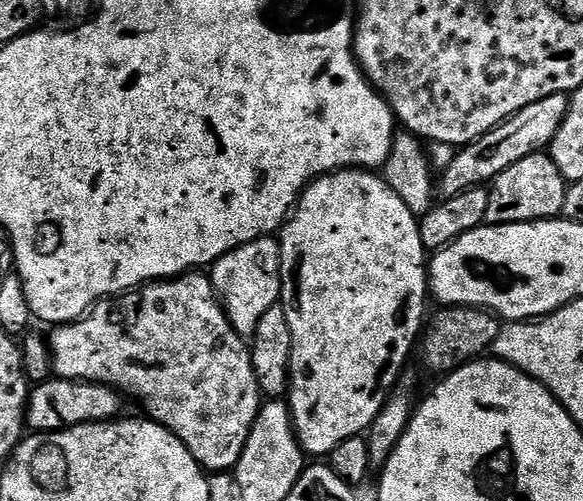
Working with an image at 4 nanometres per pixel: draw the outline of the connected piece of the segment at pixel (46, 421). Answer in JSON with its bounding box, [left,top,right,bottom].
[25,376,122,432]

